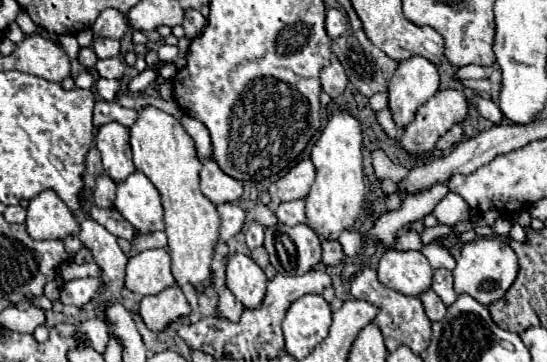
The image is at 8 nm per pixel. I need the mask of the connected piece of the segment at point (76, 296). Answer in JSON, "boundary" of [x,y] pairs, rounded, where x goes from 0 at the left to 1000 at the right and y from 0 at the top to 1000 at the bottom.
{"boundary":[[[172,765],[132,771],[132,776],[117,782],[117,793],[110,804],[110,831],[117,843],[150,848],[176,815],[179,798],[183,798],[183,771],[172,771]]]}

